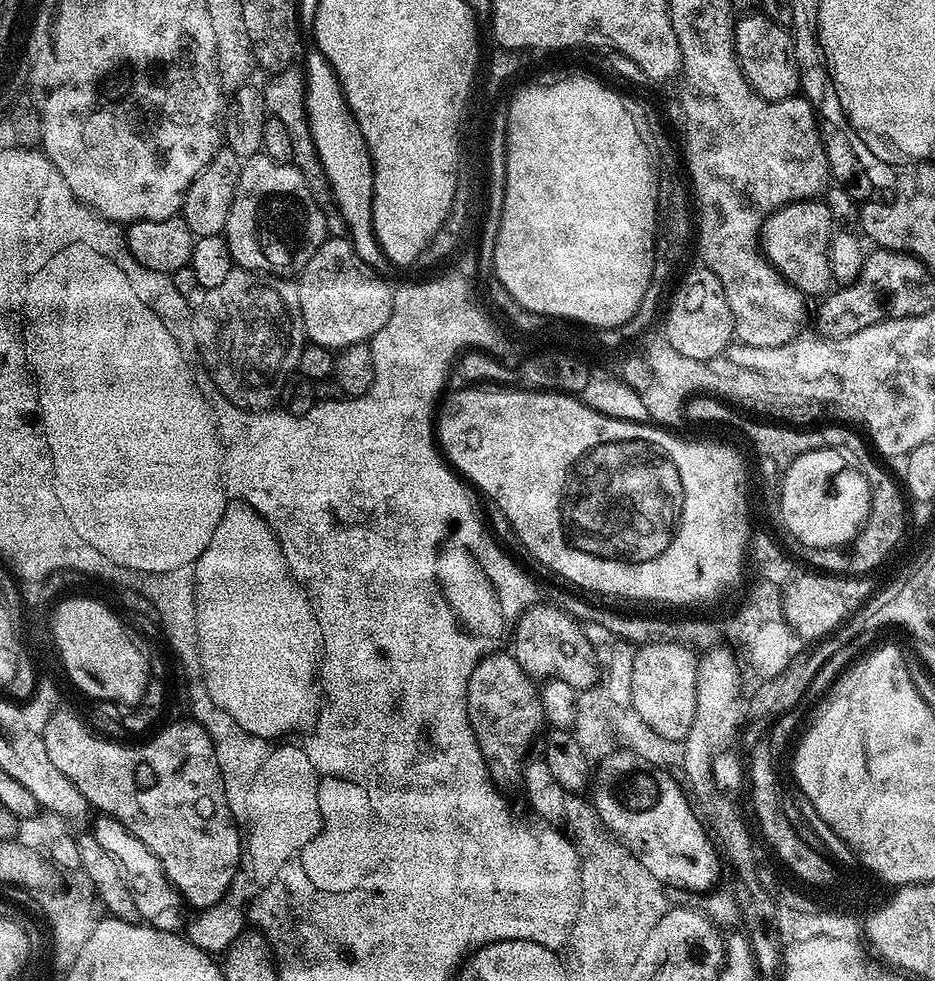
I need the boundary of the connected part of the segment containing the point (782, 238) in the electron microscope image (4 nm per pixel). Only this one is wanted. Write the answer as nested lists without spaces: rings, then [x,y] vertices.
[[[813,198],[776,209],[761,225],[760,245],[764,255],[805,297],[823,297],[833,291],[830,254],[834,235],[832,224],[834,217],[827,203]]]

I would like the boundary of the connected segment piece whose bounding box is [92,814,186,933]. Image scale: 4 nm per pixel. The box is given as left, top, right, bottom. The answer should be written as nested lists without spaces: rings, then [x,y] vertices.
[[[103,814],[95,817],[97,820],[92,827],[93,836],[107,852],[119,859],[125,874],[130,896],[136,906],[139,919],[149,927],[163,932],[179,933],[186,924],[184,918],[184,899],[172,883],[169,882],[161,860],[153,854],[141,839],[135,838],[120,822],[112,816]]]

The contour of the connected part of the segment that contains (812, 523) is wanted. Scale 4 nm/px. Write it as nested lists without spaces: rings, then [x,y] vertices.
[[[822,448],[802,454],[786,469],[779,483],[781,522],[800,544],[816,548],[838,548],[852,543],[866,522],[872,495],[862,473],[854,468],[846,456],[830,448]]]

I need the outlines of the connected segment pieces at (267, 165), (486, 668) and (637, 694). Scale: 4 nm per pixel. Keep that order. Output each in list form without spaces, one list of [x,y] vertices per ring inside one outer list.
[[[263,154],[249,156],[240,165],[240,177],[230,206],[228,221],[222,233],[230,246],[230,254],[235,267],[248,268],[251,272],[269,274],[287,273],[287,268],[296,260],[295,267],[302,269],[325,240],[329,239],[328,219],[322,214],[317,197],[312,195],[306,178],[291,164],[274,162],[274,158]]]
[[[511,654],[486,656],[478,662],[478,666],[474,666],[470,674],[466,703],[468,721],[492,783],[497,786],[512,784],[515,780],[517,783],[529,759],[528,751],[540,727],[546,724],[537,681],[524,673],[522,666],[518,666],[515,656]]]
[[[674,642],[641,643],[635,650],[636,657],[632,660],[632,673],[626,677],[626,683],[632,695],[632,711],[636,713],[639,723],[644,724],[656,736],[664,740],[682,742],[694,720],[696,705],[696,666],[698,656],[689,645]]]

